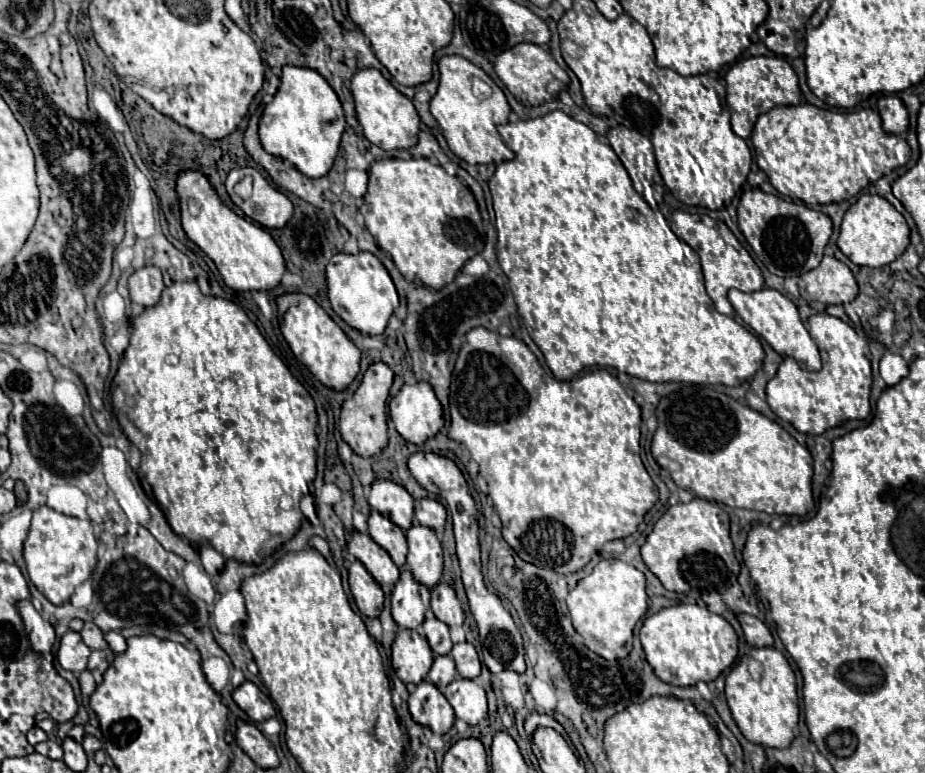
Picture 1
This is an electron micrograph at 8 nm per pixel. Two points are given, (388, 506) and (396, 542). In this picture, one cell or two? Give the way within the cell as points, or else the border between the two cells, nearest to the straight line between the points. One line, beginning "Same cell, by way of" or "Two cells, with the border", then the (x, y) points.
Two cells, with the border (371, 510), (378, 511), (384, 517), (388, 517), (390, 521), (393, 521), (405, 532)

